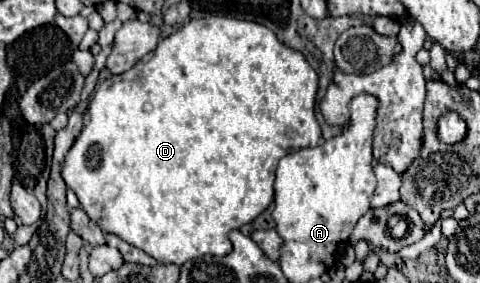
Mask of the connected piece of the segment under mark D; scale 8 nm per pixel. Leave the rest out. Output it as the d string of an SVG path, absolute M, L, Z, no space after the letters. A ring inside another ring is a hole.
M211 16L211 18L193 18L183 28L173 32L171 36L159 40L157 48L139 60L131 70L111 76L99 84L95 90L89 108L87 122L77 136L73 148L65 156L63 180L77 194L81 208L93 218L105 232L117 234L125 242L145 250L161 264L177 264L183 266L187 260L201 258L205 254L225 256L231 252L231 242L227 234L243 224L255 220L271 202L273 202L273 180L277 162L293 148L317 146L321 140L321 128L315 118L315 98L317 98L317 72L307 62L307 58L283 42L259 22L227 18L227 16Z

